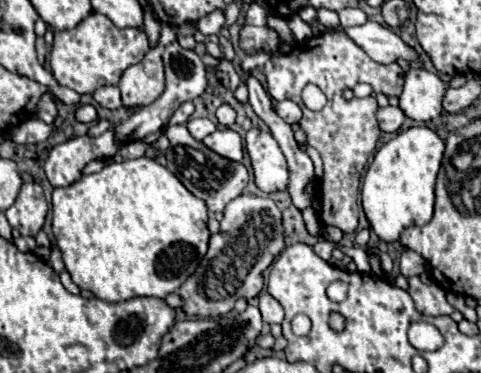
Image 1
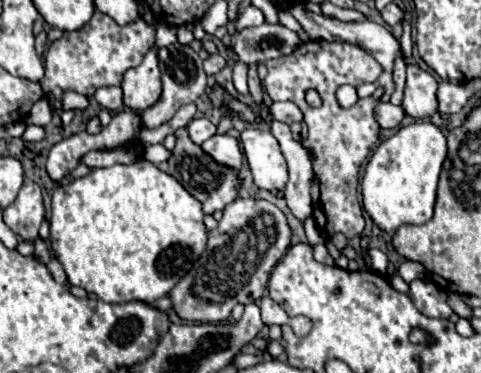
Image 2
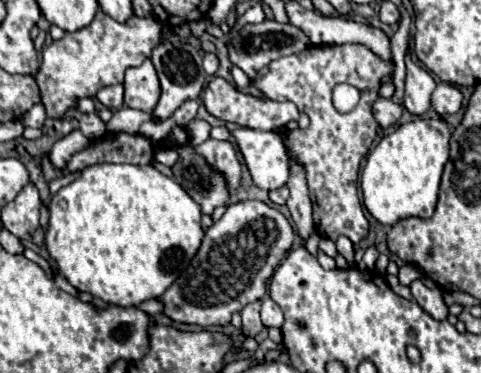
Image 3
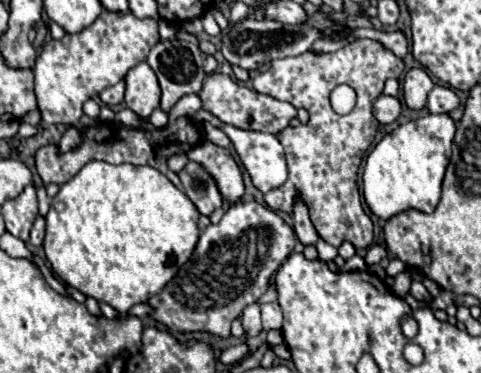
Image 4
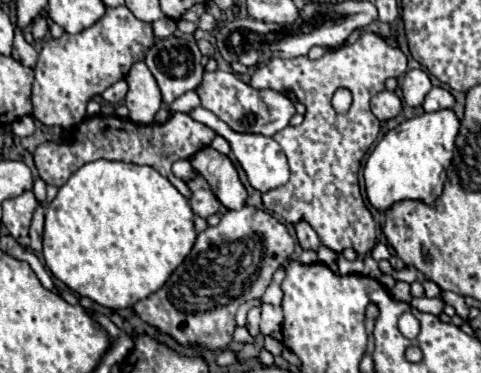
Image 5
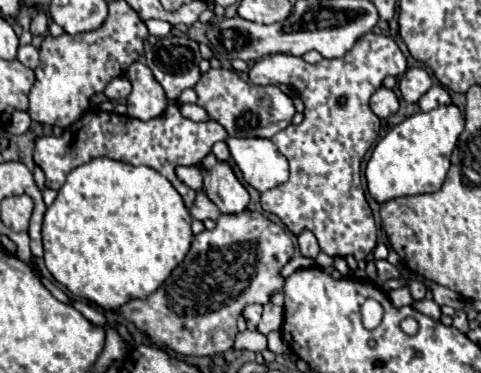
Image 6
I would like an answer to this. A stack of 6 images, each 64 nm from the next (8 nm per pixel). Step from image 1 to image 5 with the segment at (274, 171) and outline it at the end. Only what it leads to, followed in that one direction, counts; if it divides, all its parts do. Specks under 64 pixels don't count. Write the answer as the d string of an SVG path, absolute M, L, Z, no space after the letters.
M198 106L190 112L190 116L196 120L196 122L202 122L206 120L206 126L212 128L216 134L224 136L230 146L232 146L232 152L236 156L236 160L240 162L240 166L244 168L250 184L258 190L258 192L268 192L272 188L278 188L282 184L288 182L288 162L286 162L286 156L282 152L282 148L278 146L278 142L270 136L256 136L256 134L242 134L242 132L232 132L232 128L228 128L228 124L224 124L216 114L208 112L206 108Z

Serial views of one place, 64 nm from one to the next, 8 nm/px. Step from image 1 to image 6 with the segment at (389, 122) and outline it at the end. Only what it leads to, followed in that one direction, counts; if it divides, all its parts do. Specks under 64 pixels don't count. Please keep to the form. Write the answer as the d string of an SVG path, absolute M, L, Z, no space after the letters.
M380 88L380 90L376 90L374 94L372 94L372 98L370 98L370 108L372 108L372 112L378 116L378 118L388 118L388 116L392 116L392 114L396 114L398 112L398 98L396 98L396 94L392 92L392 90L388 90L388 88Z

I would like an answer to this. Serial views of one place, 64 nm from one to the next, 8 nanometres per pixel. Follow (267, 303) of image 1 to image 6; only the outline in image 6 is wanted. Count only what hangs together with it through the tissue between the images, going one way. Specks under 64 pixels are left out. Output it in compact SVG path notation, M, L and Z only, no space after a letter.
M266 304L264 312L262 312L262 320L258 324L258 332L270 334L272 330L280 330L282 322L284 322L284 310L280 306Z

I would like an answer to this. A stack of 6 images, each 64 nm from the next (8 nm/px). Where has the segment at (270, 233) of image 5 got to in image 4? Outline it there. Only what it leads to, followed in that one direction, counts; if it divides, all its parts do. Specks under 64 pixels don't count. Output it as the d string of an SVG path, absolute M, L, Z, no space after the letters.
M238 202L230 206L218 224L210 224L198 240L198 246L192 258L180 268L174 280L156 296L148 300L154 308L152 318L166 324L172 332L214 332L222 338L230 336L230 324L240 312L256 302L266 290L272 274L280 268L280 264L292 254L294 250L294 230L270 208L258 202Z

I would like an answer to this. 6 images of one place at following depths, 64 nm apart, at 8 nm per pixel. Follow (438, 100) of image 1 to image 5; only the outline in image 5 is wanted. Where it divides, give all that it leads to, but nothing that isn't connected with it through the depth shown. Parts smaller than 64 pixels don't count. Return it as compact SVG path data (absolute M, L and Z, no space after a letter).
M424 70L406 72L402 92L404 92L404 100L408 106L420 106L426 94L430 92L430 88L432 88L432 82Z

